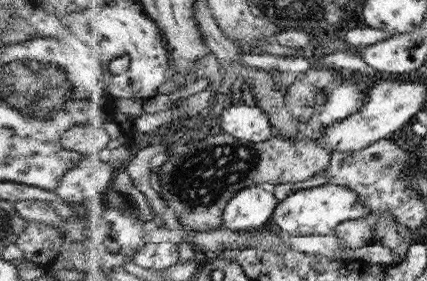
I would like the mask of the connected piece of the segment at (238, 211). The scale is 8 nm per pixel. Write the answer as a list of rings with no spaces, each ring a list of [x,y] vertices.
[[[263,184],[240,191],[226,208],[224,228],[253,231],[271,221],[281,205],[273,187]]]

